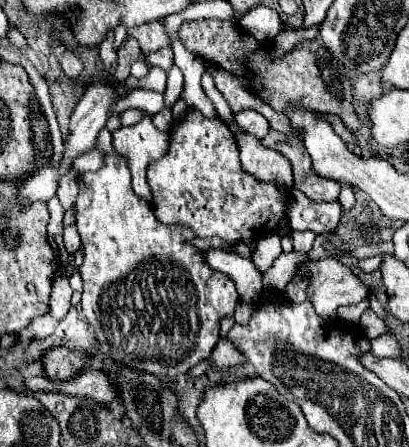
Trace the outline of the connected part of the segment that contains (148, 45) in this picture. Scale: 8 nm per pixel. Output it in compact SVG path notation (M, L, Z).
M148 22L136 28L128 28L128 36L134 36L140 42L140 50L146 52L156 52L160 48L166 48L170 44L168 34L164 32L162 24L158 22Z

